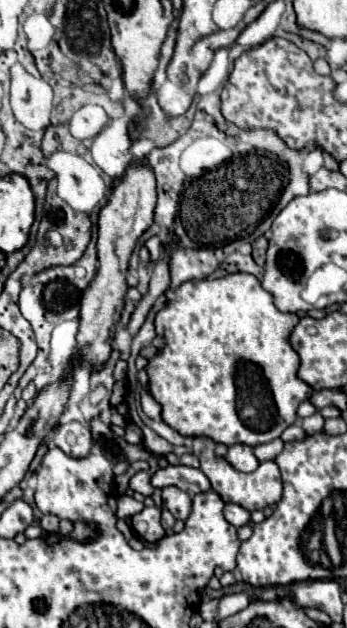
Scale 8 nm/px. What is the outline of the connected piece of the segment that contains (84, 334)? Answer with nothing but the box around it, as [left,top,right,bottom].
[70,158,156,370]

